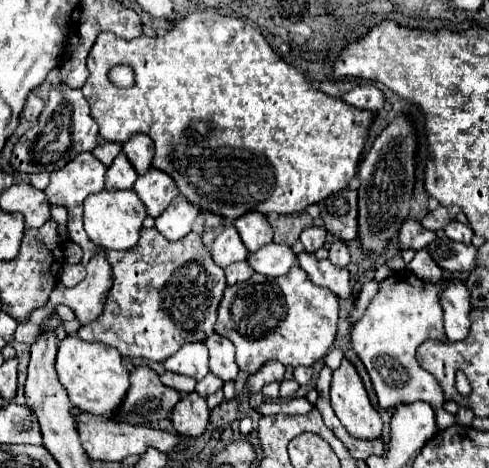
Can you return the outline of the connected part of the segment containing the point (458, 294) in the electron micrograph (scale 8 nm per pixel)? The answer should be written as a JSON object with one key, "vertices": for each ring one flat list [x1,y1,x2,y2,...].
{"vertices":[[450,281,442,289,440,305,444,311,444,333,450,341,466,337,470,327,470,293,468,287,460,281]]}

